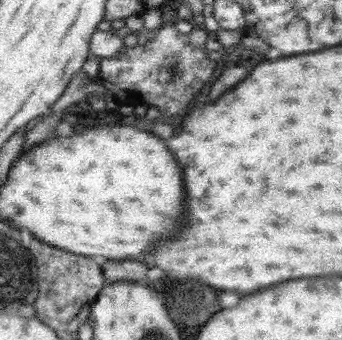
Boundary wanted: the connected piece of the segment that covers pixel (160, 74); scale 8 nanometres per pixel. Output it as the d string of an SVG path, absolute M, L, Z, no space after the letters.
M172 23L167 24L145 45L125 46L117 56L103 58L99 63L98 80L110 91L112 104L122 109L130 110L141 103L155 106L165 116L185 114L193 104L195 94L203 84L211 82L217 70L215 62L205 56L207 36L200 25L193 24L188 34L180 34Z

